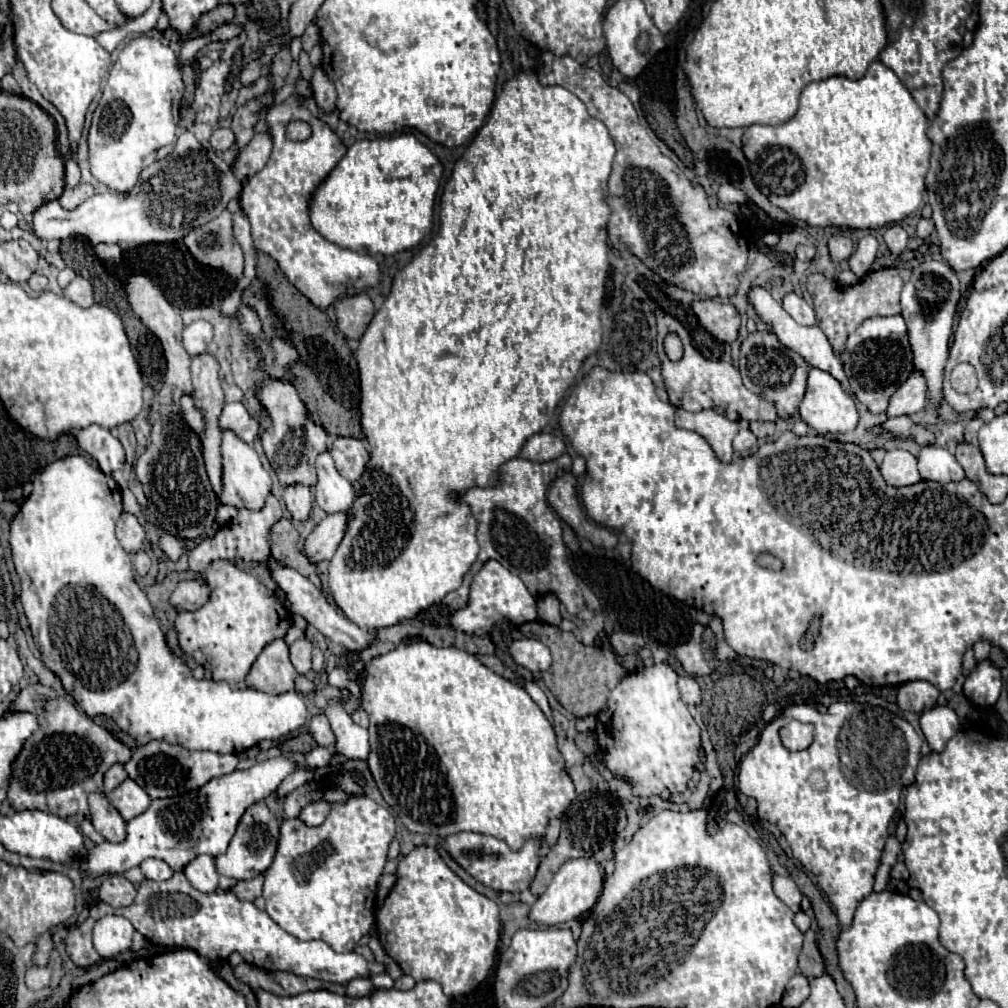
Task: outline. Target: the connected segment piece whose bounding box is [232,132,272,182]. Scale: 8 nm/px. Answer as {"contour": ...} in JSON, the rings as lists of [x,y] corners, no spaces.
{"contour":[[[264,132],[264,134],[256,134],[252,138],[252,142],[236,156],[234,160],[234,176],[238,182],[244,182],[248,180],[250,176],[254,176],[256,172],[260,172],[268,158],[270,158],[270,152],[272,152],[272,140],[270,136]]]}

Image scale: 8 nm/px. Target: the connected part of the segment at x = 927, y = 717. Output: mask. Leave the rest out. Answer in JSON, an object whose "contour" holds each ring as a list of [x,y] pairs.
{"contour":[[[934,706],[934,708],[922,712],[920,728],[922,728],[930,748],[940,752],[946,746],[946,742],[960,730],[960,720],[952,708]]]}

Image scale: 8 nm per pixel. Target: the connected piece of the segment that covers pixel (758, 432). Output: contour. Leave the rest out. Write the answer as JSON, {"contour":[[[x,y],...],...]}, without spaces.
{"contour":[[[750,422],[750,430],[760,442],[764,442],[764,440],[772,438],[776,426],[774,426],[774,422]]]}

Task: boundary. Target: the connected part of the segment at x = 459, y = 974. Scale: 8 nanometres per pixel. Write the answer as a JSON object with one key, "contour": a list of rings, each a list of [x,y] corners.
{"contour":[[[414,848],[398,864],[398,880],[388,894],[384,906],[376,916],[376,928],[386,954],[402,968],[404,974],[416,982],[434,980],[442,984],[446,996],[460,998],[470,994],[480,982],[486,980],[490,968],[496,962],[496,950],[500,940],[500,918],[498,906],[480,896],[468,884],[464,884],[432,848]]]}

